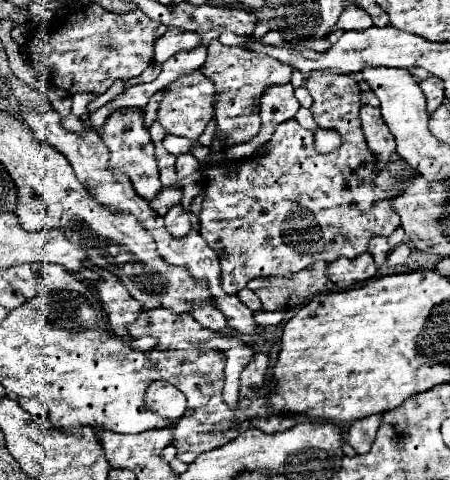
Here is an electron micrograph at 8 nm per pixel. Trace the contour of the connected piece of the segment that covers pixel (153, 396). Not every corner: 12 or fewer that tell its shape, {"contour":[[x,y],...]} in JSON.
{"contour":[[167,381],[145,393],[147,409],[175,421],[185,409],[183,393]]}

